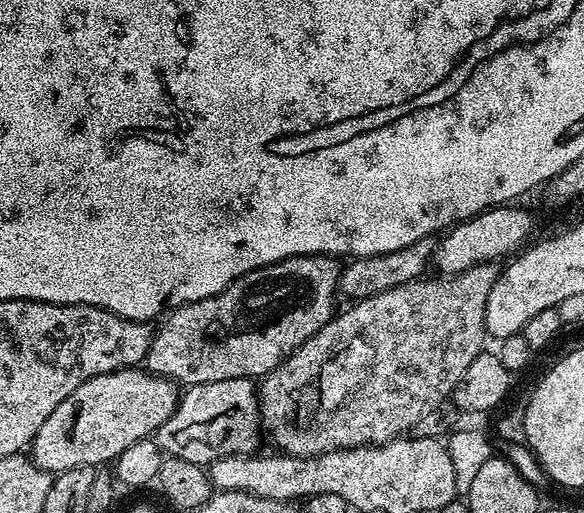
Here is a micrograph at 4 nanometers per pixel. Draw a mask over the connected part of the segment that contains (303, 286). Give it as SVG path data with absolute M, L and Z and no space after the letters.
M295 255L289 259L283 259L277 263L259 267L242 277L238 277L229 287L222 289L222 293L218 293L214 297L206 297L202 301L194 301L181 307L171 308L163 316L162 322L159 324L161 327L157 326L155 328L146 360L147 370L151 371L154 375L160 375L163 379L171 379L177 385L209 383L210 381L230 381L231 379L255 380L257 377L268 375L281 361L287 359L289 355L293 355L303 343L310 341L310 337L314 337L314 333L318 333L318 329L322 329L322 325L329 323L332 320L332 316L337 314L338 306L336 307L336 299L338 300L338 292L340 290L341 270L341 260L331 255Z

